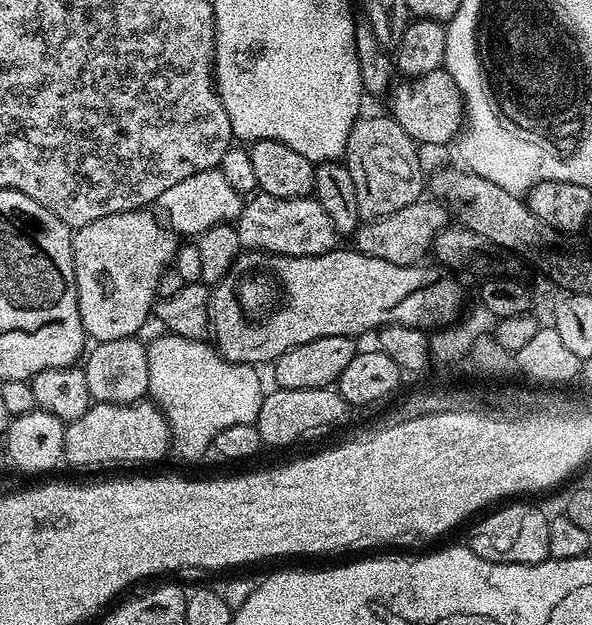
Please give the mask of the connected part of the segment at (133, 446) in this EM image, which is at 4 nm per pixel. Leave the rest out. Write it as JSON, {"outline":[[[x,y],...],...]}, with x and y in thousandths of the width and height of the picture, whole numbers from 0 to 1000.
{"outline":[[[236,640],[231,643],[160,643],[144,659],[144,666],[130,666],[130,672],[111,677],[106,691],[106,739],[120,746],[188,746],[193,739],[262,739],[267,733],[275,733],[285,726],[289,714],[289,686],[282,682],[282,669],[269,651],[253,640]]]}

